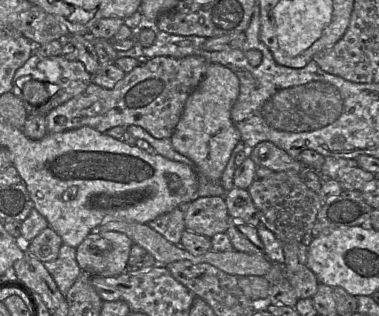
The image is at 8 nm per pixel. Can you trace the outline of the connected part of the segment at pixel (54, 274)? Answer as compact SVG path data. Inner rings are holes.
M64 243L56 259L43 264L64 296L82 273L76 261L76 248Z

